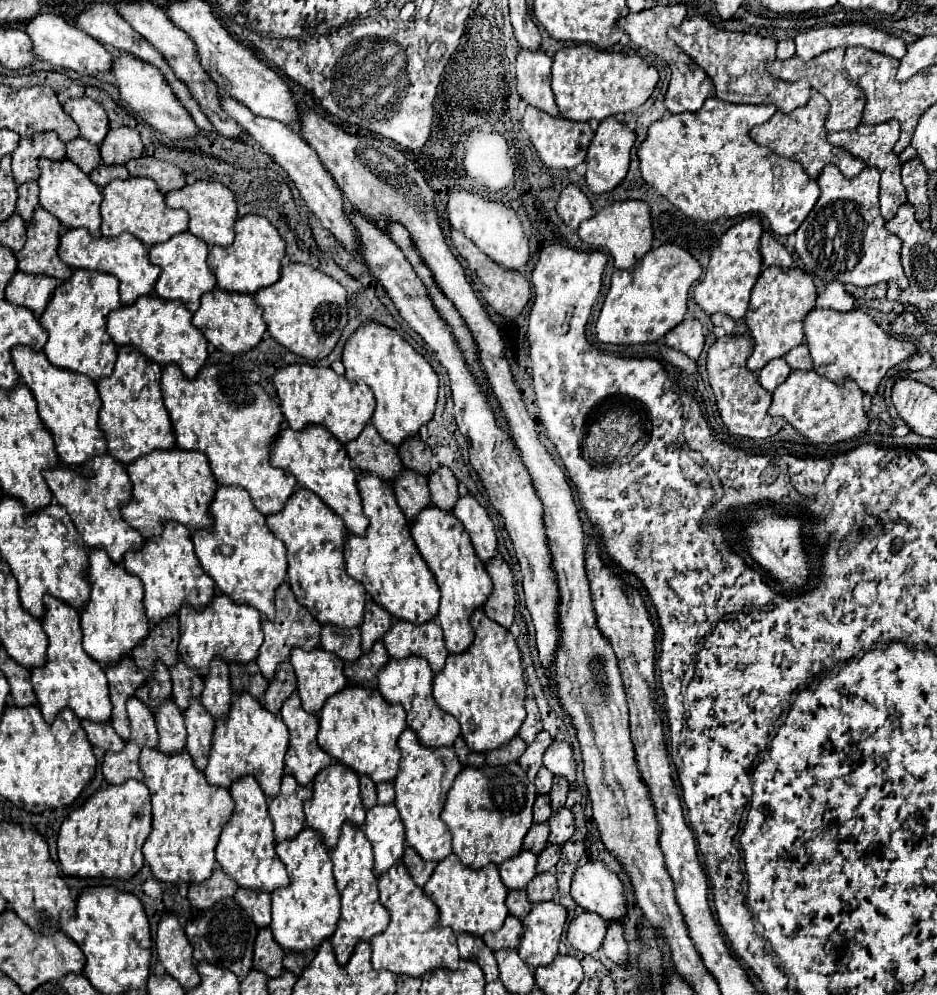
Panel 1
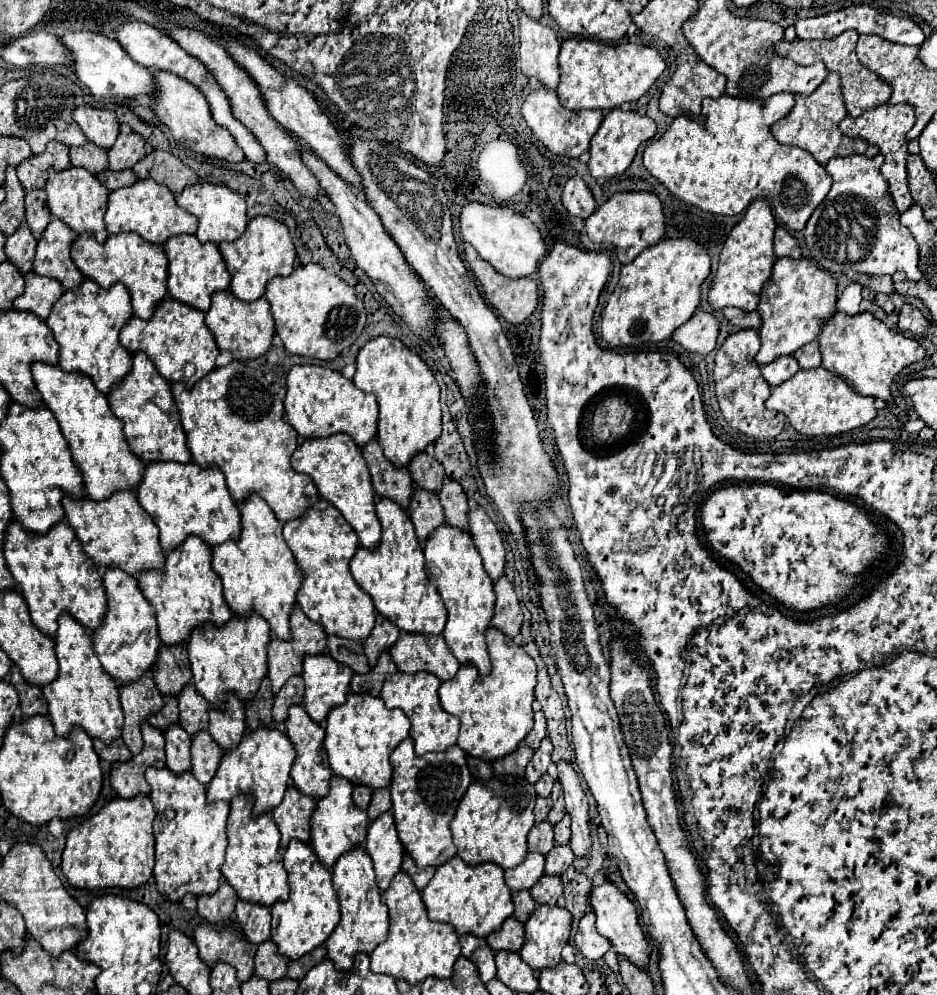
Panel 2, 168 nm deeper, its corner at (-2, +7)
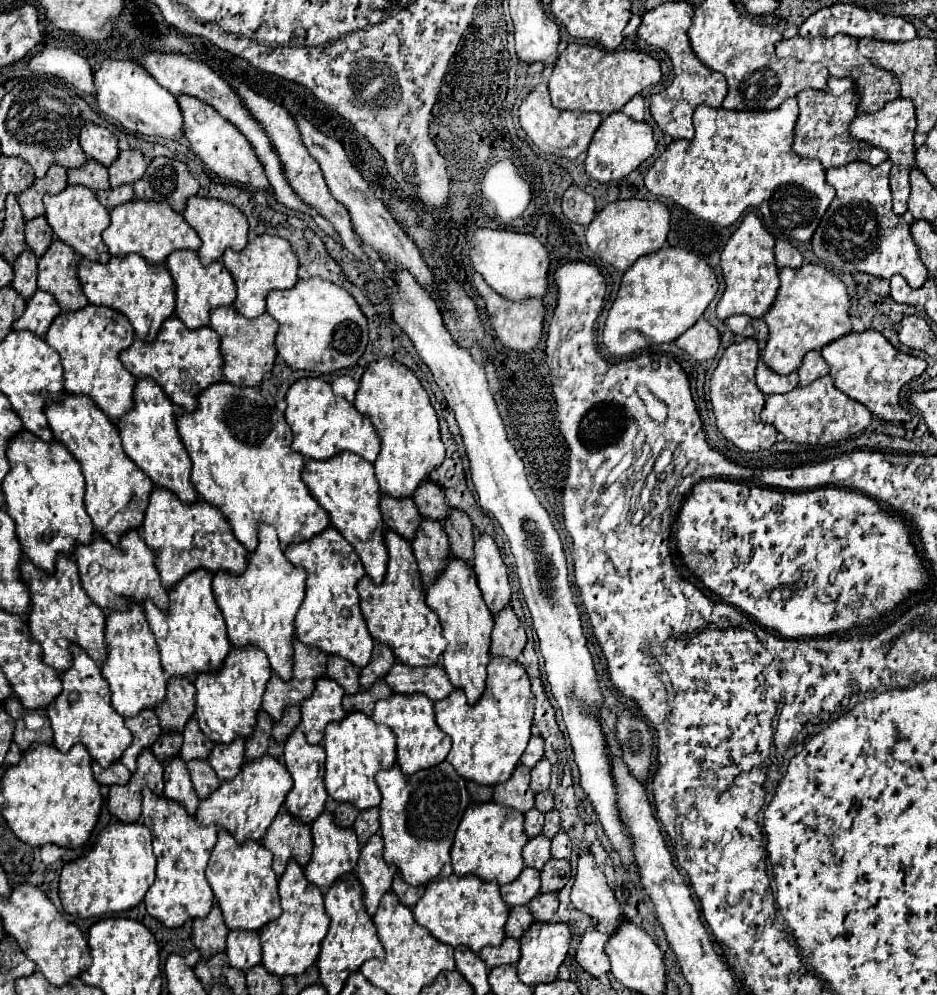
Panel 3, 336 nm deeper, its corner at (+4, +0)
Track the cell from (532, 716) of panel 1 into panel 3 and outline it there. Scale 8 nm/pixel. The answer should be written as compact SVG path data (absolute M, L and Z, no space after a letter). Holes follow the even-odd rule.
M532 734L530 744L528 744L528 748L524 750L520 762L522 762L524 766L528 766L528 768L534 768L534 764L536 764L540 758L542 758L542 736Z

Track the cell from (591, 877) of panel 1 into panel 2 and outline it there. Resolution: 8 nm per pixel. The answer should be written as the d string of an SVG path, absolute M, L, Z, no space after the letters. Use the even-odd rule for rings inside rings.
M604 883L600 887L594 887L592 893L590 893L590 903L592 903L592 909L596 913L596 929L600 935L604 935L614 951L628 959L630 963L634 963L636 967L640 969L646 969L648 963L650 963L650 953L652 953L652 945L650 941L646 939L642 927L640 927L640 921L638 921L638 911L634 907L634 903L612 883Z

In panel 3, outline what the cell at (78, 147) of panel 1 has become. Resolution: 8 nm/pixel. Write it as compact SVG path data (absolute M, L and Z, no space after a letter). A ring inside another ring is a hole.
M88 160L86 164L82 164L82 168L68 170L68 184L82 184L90 190L110 188L108 168L102 168L102 164L98 164L96 160Z

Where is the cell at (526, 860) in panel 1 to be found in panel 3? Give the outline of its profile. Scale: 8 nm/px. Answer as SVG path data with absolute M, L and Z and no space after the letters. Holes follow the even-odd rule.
M524 868L514 882L502 884L500 892L508 906L526 906L540 892L540 872L536 868Z

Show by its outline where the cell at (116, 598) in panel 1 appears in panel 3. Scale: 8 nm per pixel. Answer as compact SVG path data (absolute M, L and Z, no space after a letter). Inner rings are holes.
M134 604L130 612L108 612L104 642L108 652L102 664L102 678L110 686L110 698L112 698L114 710L120 716L128 718L138 714L144 708L156 708L162 696L166 694L166 678L160 666L156 640L148 626L142 606Z

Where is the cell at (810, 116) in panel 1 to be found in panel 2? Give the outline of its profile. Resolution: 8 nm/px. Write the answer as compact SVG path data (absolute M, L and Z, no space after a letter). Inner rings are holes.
M830 73L828 79L814 93L796 95L794 109L788 113L788 117L784 121L778 121L772 127L772 135L776 137L776 141L780 141L784 145L796 145L796 147L810 151L820 165L826 165L832 157L838 157L838 155L854 155L854 153L862 153L868 157L878 155L880 149L876 145L870 145L862 139L846 137L838 129L838 125L844 117L846 117L846 107L844 107L844 97L842 97L842 87L840 87L840 75Z

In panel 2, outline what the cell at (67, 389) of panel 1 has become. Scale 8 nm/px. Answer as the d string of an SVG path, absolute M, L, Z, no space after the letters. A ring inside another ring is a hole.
M36 363L32 365L32 373L34 373L34 381L38 391L42 393L44 405L54 413L54 417L60 423L62 435L66 437L72 457L76 461L76 465L80 467L82 475L84 475L84 489L88 493L88 497L92 501L104 501L108 497L112 497L116 491L134 491L138 489L142 477L144 477L144 469L146 465L132 453L132 449L128 447L128 441L124 441L124 433L122 433L122 423L120 419L112 413L108 399L104 393L100 393L94 385L92 379L88 379L86 375L80 373L64 373L58 365L46 365L46 363Z

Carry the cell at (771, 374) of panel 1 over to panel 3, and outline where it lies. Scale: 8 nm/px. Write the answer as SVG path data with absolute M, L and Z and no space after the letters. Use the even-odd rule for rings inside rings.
M762 362L756 368L756 384L758 388L770 396L770 394L782 394L782 392L790 392L798 386L798 374L790 372L786 376L780 376L776 372L770 372L770 368L766 368Z

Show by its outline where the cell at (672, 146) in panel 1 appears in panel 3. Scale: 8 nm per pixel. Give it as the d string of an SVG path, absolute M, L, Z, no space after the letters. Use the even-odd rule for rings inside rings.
M796 98L770 112L744 112L698 106L694 140L674 140L644 174L654 196L672 198L696 218L718 226L734 224L746 210L756 210L778 240L808 242L834 198L818 160L790 152L798 118Z

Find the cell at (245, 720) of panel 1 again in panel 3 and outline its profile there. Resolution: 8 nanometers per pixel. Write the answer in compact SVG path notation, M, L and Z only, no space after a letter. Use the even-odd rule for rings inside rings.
M266 754L262 756L262 760L246 762L240 768L238 776L234 776L234 780L224 780L208 796L208 800L200 800L200 806L194 818L200 826L216 824L228 830L238 842L262 840L270 822L278 814L286 794L290 792L290 788L292 788L292 776L286 770L286 766L278 758Z

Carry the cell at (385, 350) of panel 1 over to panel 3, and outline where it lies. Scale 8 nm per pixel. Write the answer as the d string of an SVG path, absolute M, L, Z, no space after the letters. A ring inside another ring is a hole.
M380 358L366 366L354 398L358 412L368 414L380 436L380 454L374 462L380 490L394 498L412 496L428 472L442 464L444 444L440 440L436 412L416 374L394 358Z

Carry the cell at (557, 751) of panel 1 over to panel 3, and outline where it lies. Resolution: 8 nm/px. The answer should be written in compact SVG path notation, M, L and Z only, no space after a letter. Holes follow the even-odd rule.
M590 852L578 854L576 878L570 900L578 910L586 912L588 916L596 916L596 920L602 922L608 932L614 932L618 920L624 918L612 888L606 884L606 878L596 866L594 856Z

